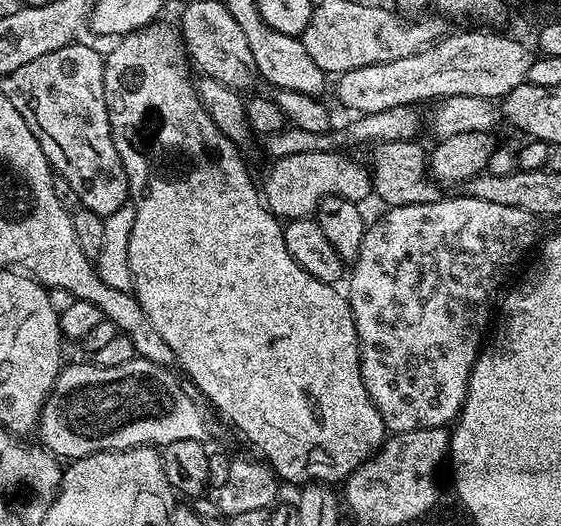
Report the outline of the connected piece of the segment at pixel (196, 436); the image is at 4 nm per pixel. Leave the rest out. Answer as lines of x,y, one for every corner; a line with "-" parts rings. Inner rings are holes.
139,358
105,368
94,362
65,363
40,411
39,443
53,456
68,456
69,461
74,461
96,452
121,452
124,448
187,440
207,441
205,405
193,395
181,373
172,371
176,370
169,365

